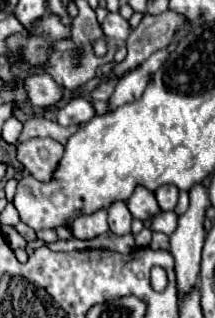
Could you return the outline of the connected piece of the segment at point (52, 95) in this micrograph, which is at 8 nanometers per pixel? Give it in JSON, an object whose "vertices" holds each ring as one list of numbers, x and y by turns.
{"vertices":[[31,75,23,81,33,107,51,107,63,99,63,89,51,79,51,75]]}

